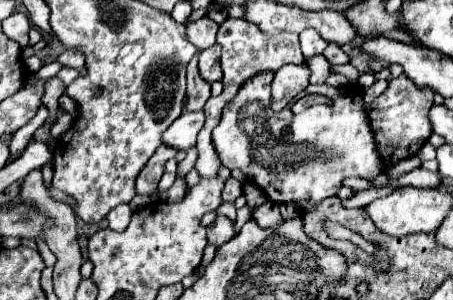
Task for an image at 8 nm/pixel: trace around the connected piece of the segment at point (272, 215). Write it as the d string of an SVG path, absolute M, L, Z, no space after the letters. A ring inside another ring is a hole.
M266 202L260 208L256 208L252 216L260 228L272 228L272 226L278 226L284 222L284 218L280 216L280 210L278 210L278 204L272 206L272 202Z

